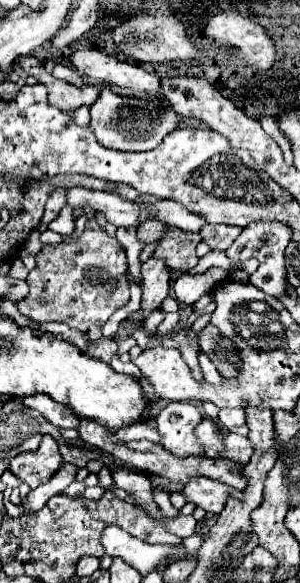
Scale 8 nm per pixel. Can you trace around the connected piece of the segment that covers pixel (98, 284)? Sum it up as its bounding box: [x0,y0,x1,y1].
[18,218,130,332]

